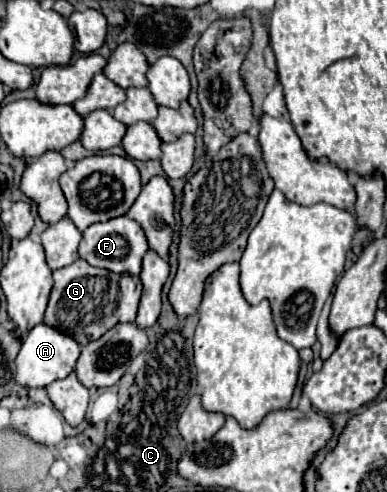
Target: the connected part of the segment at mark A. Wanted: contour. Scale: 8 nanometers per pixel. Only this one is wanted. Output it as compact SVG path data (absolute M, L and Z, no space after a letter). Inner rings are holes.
M46 323L36 325L22 337L22 349L16 359L16 381L24 387L46 387L56 379L64 379L74 371L74 365L80 357L80 343L72 335L64 335Z

